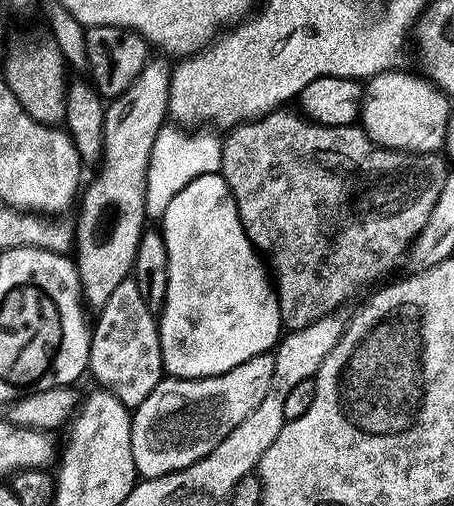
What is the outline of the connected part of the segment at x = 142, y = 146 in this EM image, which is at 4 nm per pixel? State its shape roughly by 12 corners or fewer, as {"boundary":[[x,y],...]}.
{"boundary":[[148,60],[103,114],[73,253],[84,304],[132,274],[172,64]]}

